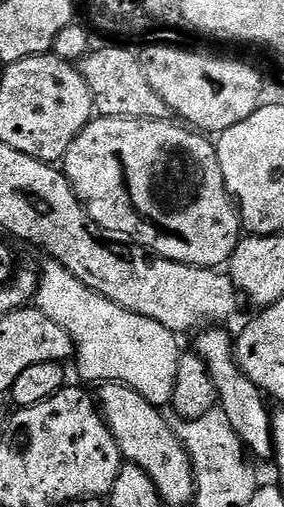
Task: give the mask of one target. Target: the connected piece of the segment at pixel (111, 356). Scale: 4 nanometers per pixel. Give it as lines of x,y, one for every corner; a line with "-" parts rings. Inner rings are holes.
51,260
45,263
38,270
34,302
43,314
54,320
54,324
70,332
72,343
76,345
74,363
81,376
95,384
118,382
146,396
150,404
167,407
172,401
178,360
182,353
182,347
176,343
179,342
177,335
162,328
158,320
138,316
106,300
106,296
94,293
62,264

